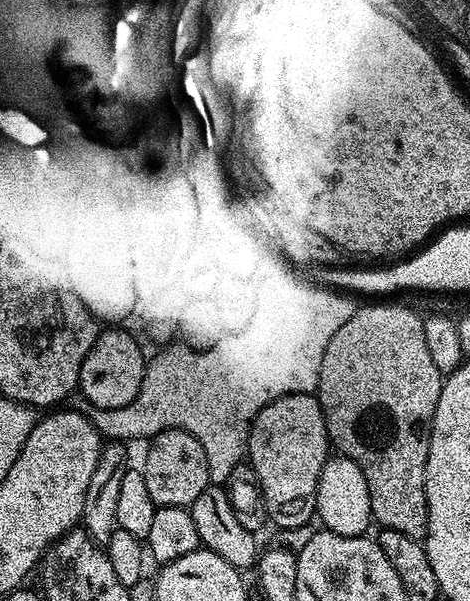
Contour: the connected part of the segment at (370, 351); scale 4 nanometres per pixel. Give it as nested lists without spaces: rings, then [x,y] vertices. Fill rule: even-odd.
[[[407,306],[356,309],[332,340],[319,377],[317,397],[327,421],[330,441],[340,455],[352,458],[364,470],[372,502],[372,519],[384,530],[405,532],[405,536],[420,540],[427,537],[427,461],[431,426],[435,423],[444,381],[445,375],[430,355],[423,318]]]

